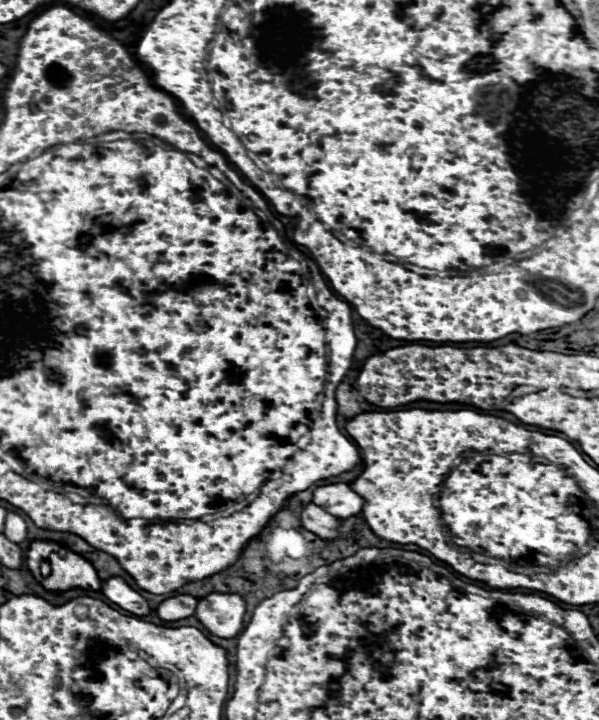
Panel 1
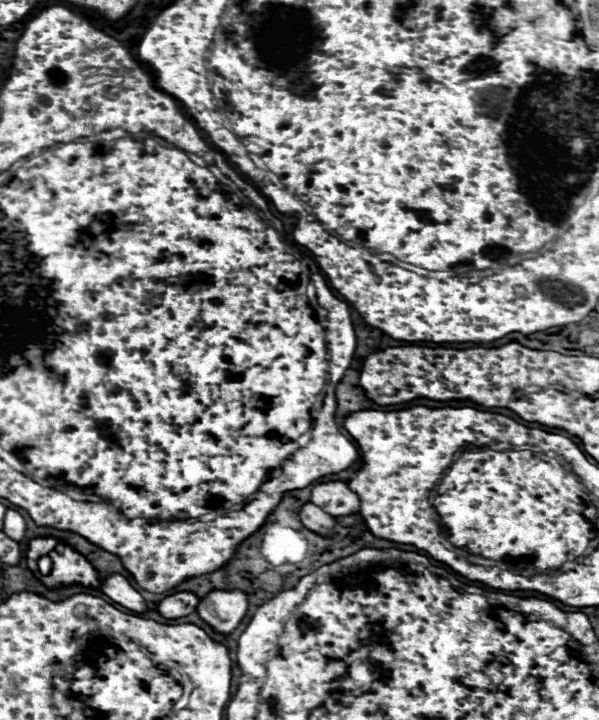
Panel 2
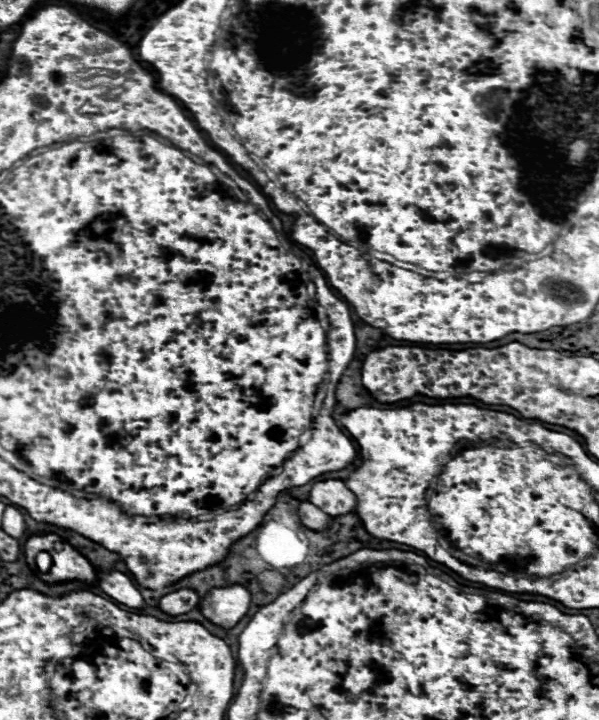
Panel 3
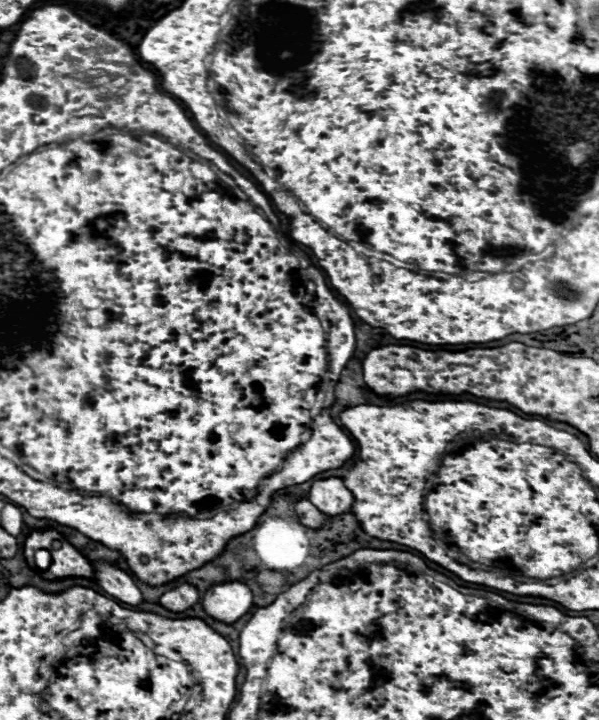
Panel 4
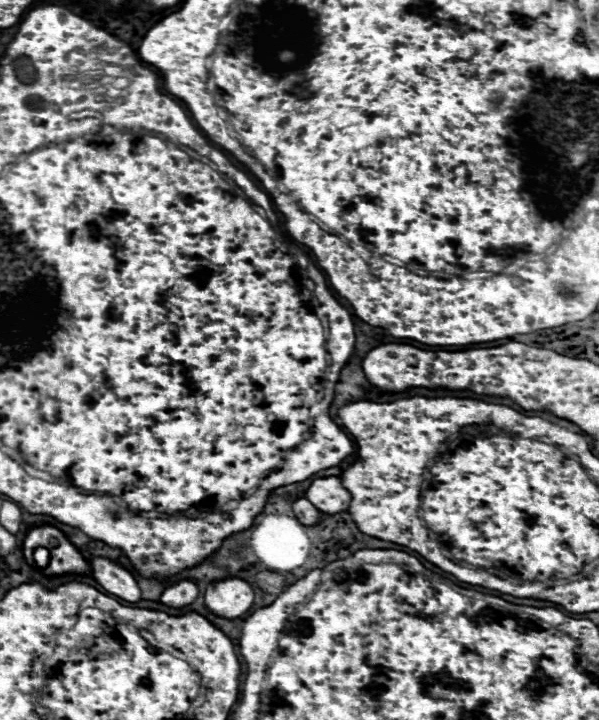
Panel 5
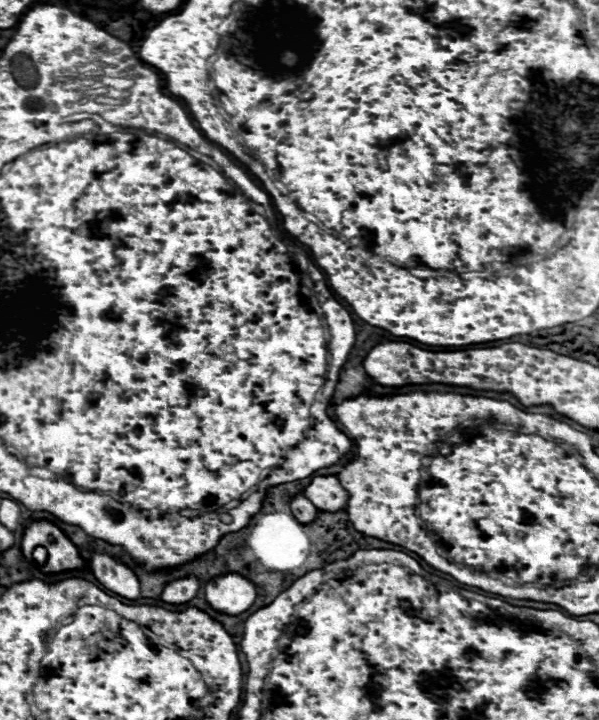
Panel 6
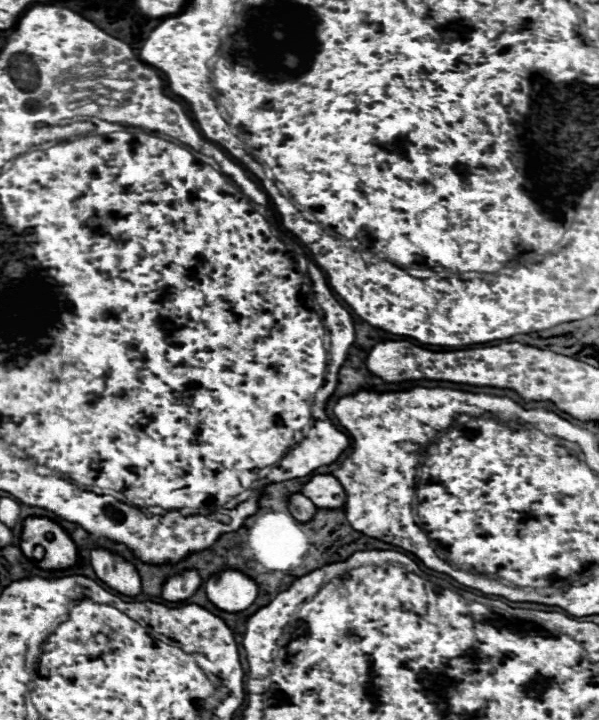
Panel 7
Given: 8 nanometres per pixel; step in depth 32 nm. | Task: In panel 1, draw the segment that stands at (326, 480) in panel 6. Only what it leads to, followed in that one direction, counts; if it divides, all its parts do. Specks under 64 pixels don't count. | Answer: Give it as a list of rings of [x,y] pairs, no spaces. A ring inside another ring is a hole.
[[[348,484],[318,486],[312,494],[312,502],[336,518],[350,518],[362,510],[362,498]]]

